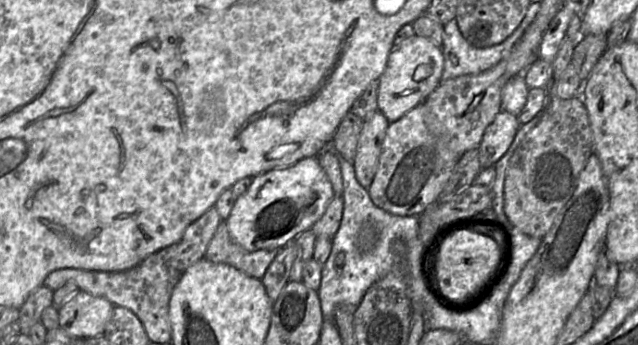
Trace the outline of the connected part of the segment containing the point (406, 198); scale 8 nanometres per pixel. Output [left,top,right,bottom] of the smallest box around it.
[368,103,459,216]

